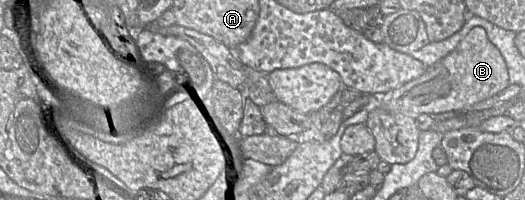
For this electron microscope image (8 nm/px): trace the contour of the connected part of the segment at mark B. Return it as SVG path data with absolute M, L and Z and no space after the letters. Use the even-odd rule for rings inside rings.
M476 26L455 50L429 66L423 75L381 95L380 107L416 119L422 113L437 115L464 110L502 92L509 85L504 58L497 47L489 41L486 31Z

